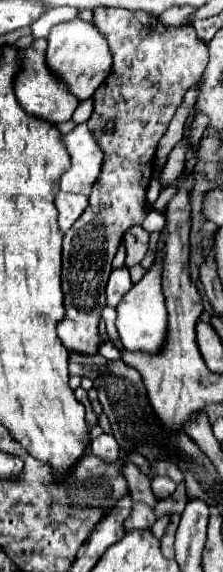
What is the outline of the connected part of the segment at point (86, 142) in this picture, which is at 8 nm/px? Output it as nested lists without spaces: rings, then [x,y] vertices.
[[[76,124],[72,132],[62,136],[62,142],[70,154],[72,166],[62,174],[60,190],[88,196],[92,182],[96,182],[100,174],[104,156],[100,154],[100,148],[96,146],[96,140],[86,124]]]

